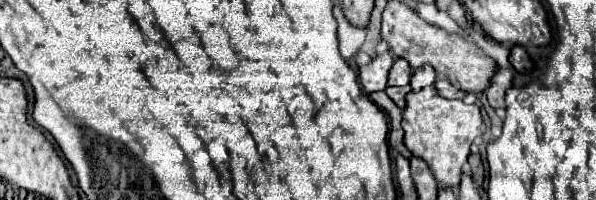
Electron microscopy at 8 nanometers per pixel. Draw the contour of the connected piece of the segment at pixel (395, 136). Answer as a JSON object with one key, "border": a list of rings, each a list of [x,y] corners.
{"border":[[[397,118],[397,122],[391,122],[391,132],[389,132],[389,144],[401,152],[405,158],[411,158],[411,152],[405,148],[403,144],[403,128],[401,128],[401,118]]]}

